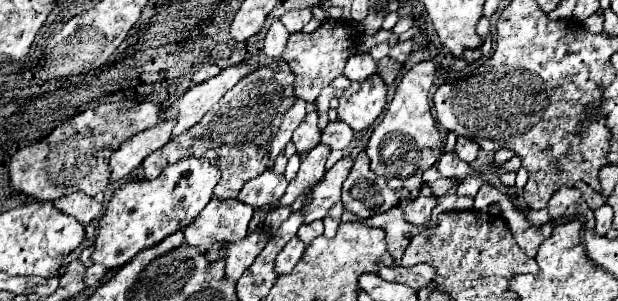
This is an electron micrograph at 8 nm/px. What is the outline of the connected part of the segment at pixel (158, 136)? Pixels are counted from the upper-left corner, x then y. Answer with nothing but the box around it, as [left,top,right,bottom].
[110,122,172,184]

